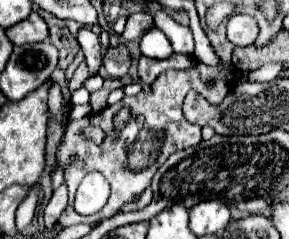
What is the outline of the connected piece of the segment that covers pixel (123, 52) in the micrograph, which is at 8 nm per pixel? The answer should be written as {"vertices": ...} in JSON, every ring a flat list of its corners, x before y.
{"vertices":[[123,44,119,48,105,52,105,56,103,56,103,68,105,68,107,76,111,76,111,78,125,76,129,66,131,66,131,56]]}

